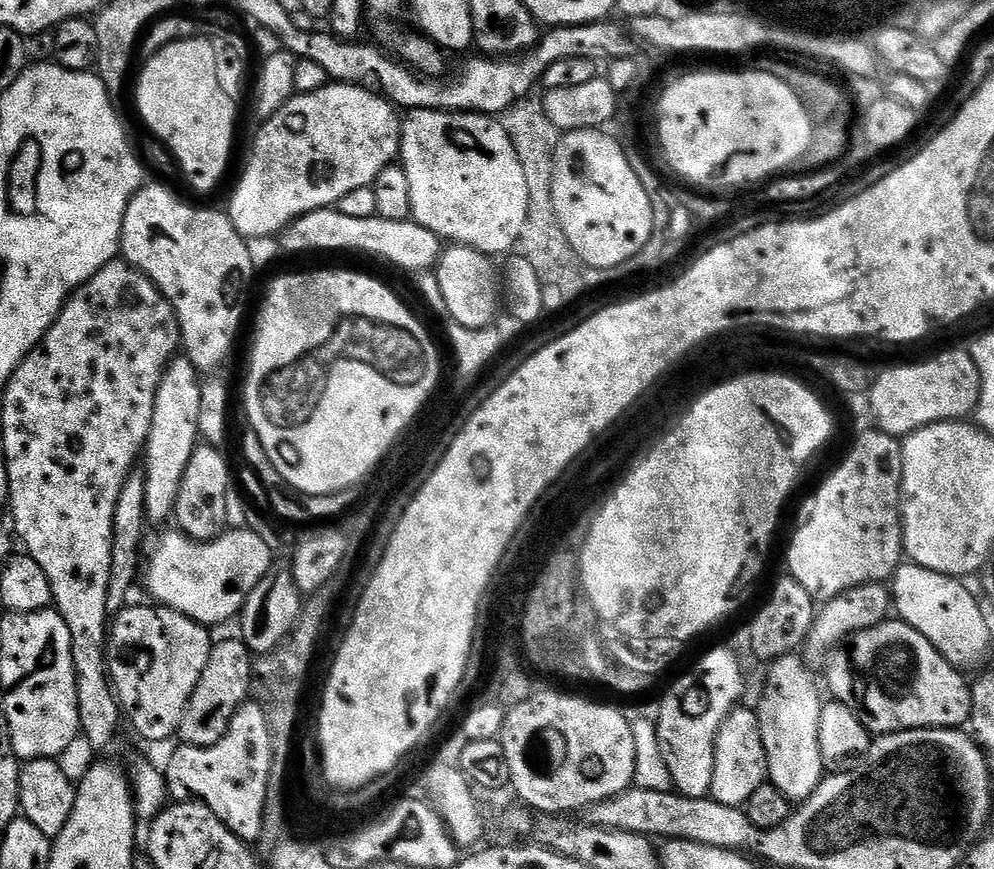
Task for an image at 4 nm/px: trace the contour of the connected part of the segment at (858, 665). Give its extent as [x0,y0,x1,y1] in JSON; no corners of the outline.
[826,618,973,734]

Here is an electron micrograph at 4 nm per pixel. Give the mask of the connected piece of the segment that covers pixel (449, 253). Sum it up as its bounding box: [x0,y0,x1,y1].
[434,246,502,328]

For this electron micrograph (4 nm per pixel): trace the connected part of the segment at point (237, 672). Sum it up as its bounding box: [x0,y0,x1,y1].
[178,639,254,748]

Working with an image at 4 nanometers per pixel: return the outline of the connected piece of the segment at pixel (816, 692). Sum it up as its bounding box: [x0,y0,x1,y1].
[758,655,826,802]

